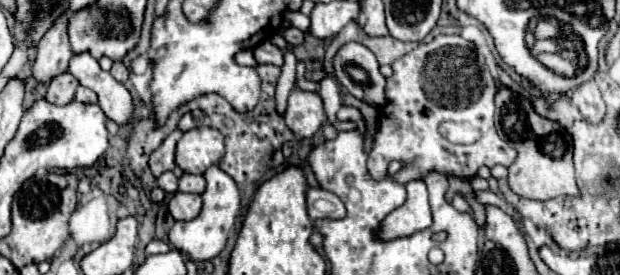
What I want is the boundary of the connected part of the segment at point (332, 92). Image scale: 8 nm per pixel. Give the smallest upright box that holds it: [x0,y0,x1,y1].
[318,80,356,130]

